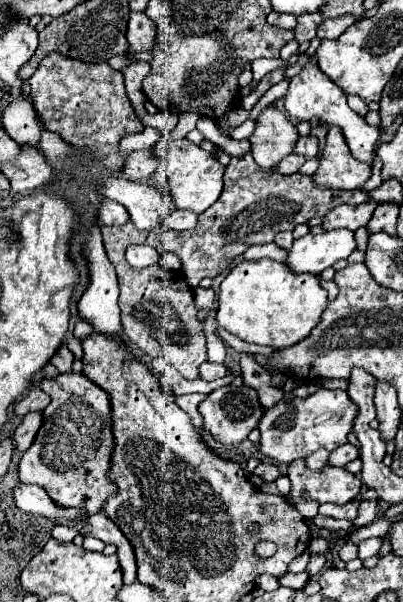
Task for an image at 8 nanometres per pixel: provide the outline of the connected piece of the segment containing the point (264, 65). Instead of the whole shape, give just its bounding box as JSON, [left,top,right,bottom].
[240,58,285,97]

